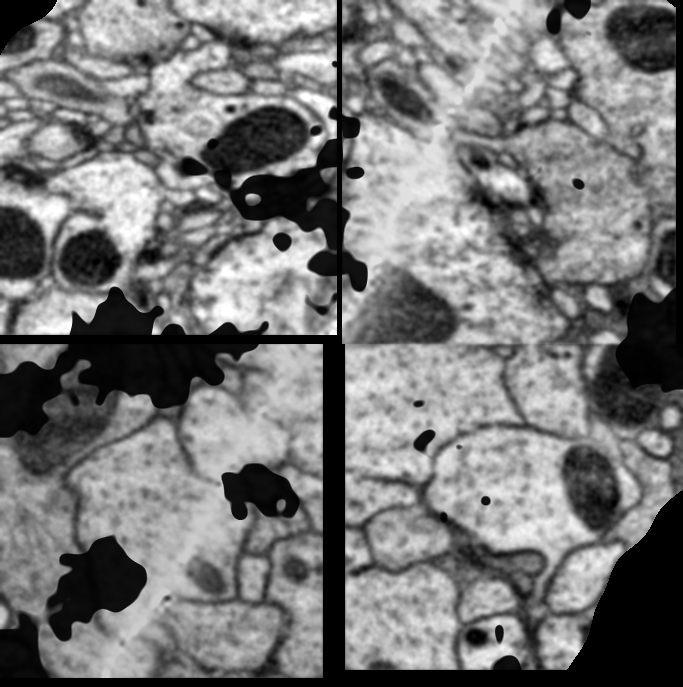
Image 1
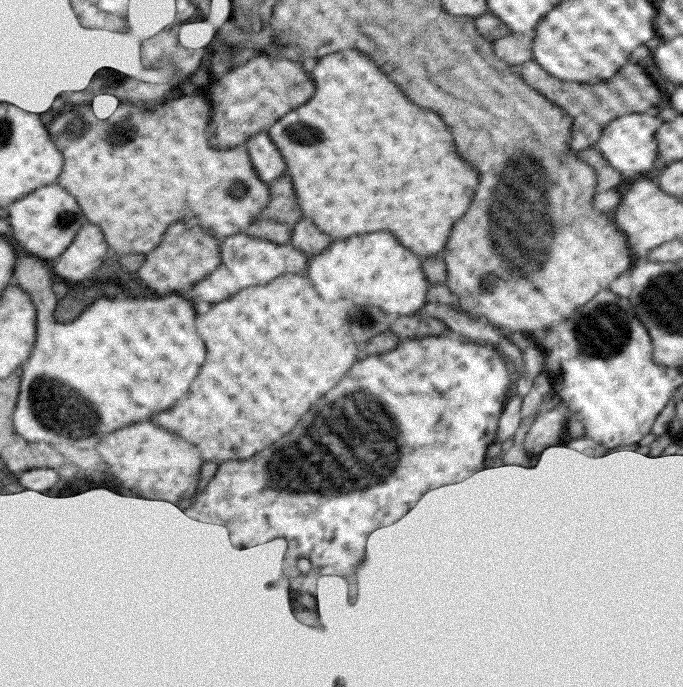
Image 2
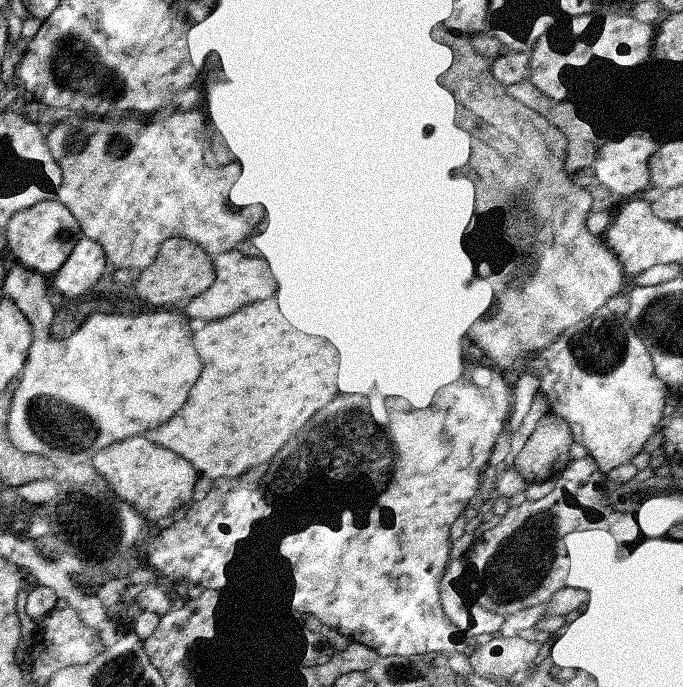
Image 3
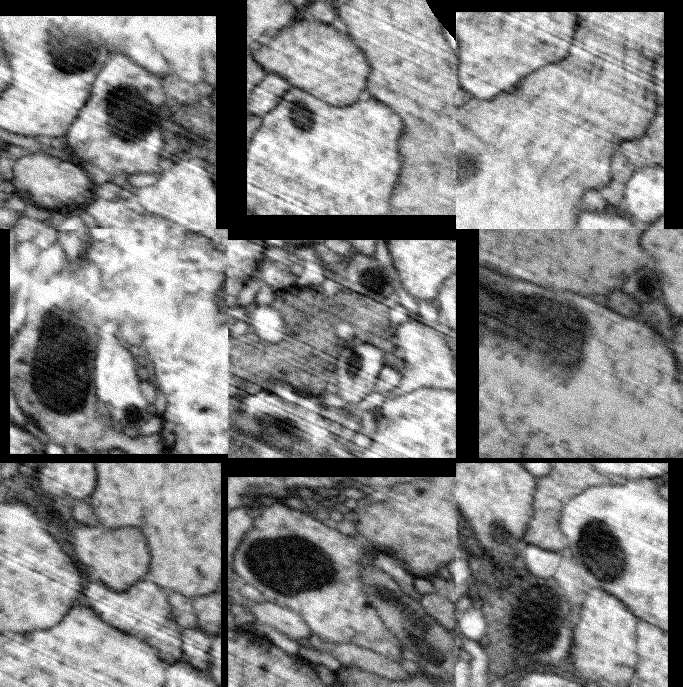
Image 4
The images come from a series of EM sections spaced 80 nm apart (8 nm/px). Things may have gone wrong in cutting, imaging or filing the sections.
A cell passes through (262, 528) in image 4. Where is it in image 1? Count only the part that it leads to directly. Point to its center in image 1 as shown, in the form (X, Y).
(201, 137)

